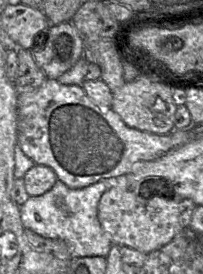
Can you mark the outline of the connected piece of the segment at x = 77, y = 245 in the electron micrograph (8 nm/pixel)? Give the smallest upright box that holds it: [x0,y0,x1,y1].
[20,179,113,257]

